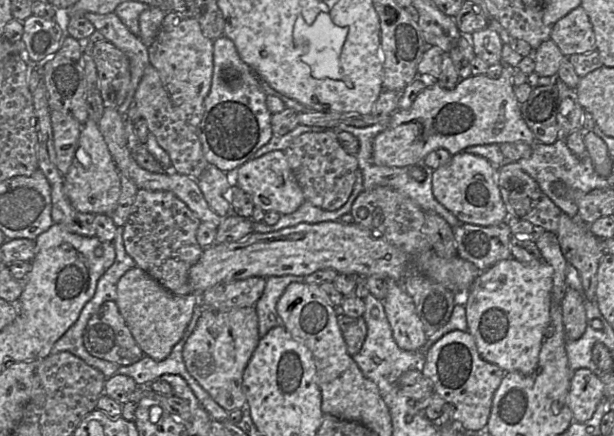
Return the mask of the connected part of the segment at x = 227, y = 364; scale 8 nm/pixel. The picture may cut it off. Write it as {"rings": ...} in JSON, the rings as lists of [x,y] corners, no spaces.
{"rings":[[[255,307],[223,312],[203,308],[195,329],[183,347],[183,360],[189,374],[227,412],[246,407],[247,400],[242,390],[243,373],[259,340]]]}

